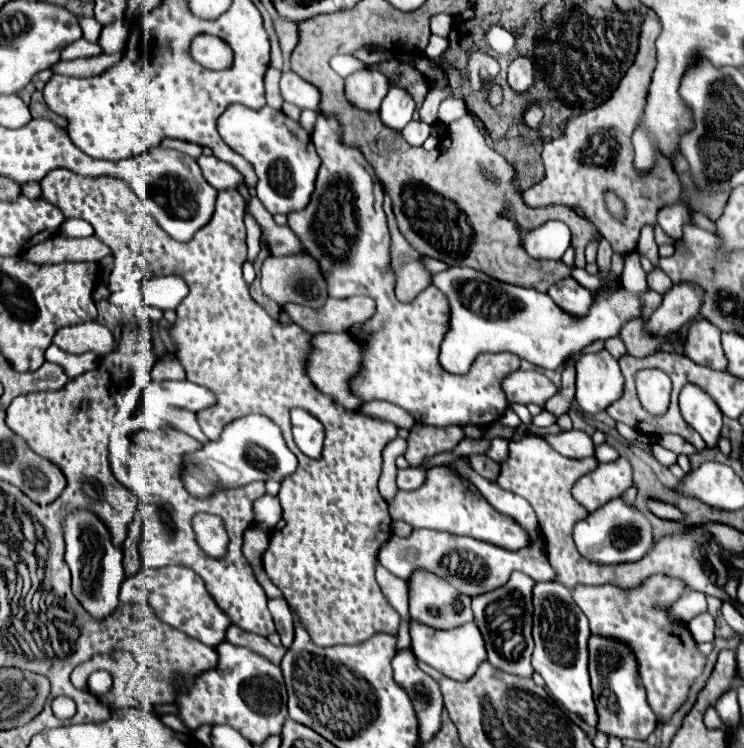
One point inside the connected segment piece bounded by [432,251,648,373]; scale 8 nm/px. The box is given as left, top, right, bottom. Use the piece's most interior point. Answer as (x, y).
(488, 316)

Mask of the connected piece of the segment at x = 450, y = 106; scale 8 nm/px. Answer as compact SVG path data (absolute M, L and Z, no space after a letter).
M446 97L446 99L442 99L440 101L440 111L438 111L438 119L440 121L444 121L446 125L448 123L452 123L452 121L456 121L456 119L460 119L462 115L466 115L468 111L466 111L466 105L464 105L464 101L460 101L460 99L454 99L454 97Z

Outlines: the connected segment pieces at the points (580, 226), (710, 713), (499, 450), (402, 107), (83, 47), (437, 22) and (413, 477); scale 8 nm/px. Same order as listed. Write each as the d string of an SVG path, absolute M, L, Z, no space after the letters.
M562 207L562 213L558 213L558 219L564 221L572 231L572 247L576 251L576 267L584 267L586 265L584 249L590 243L590 239L594 237L596 227L584 219L580 219L570 207Z
M708 707L706 713L704 713L704 725L706 729L722 729L722 731L728 731L728 725L720 719L716 707Z
M492 439L490 441L490 447L486 451L486 455L494 461L504 461L508 457L508 441L506 439Z
M394 85L394 87L390 87L388 95L382 101L380 117L388 127L404 129L404 125L408 125L412 121L414 111L416 111L416 103L408 95L408 91Z
M78 39L62 51L62 59L64 61L74 61L74 59L84 59L84 57L96 57L98 53L102 53L100 45L88 43L86 39Z
M448 14L435 15L430 19L430 30L431 33L448 37L450 31L454 26L454 18Z
M408 467L408 469L398 469L398 475L396 475L396 485L398 489L404 489L404 491L410 491L410 489L416 489L424 483L424 477L426 477L426 471L420 469L420 467Z

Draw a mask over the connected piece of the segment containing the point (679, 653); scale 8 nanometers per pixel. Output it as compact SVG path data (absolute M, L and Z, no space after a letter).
M664 575L650 577L650 581L646 581L640 589L634 589L632 593L614 589L614 585L578 585L572 589L574 601L588 617L592 633L622 639L626 645L632 647L640 663L640 677L646 687L648 703L662 721L670 719L670 715L682 705L692 681L702 673L706 663L706 657L696 651L696 641L692 639L688 627L680 621L672 621L666 615L666 609L682 593L684 583L672 581L672 577Z

